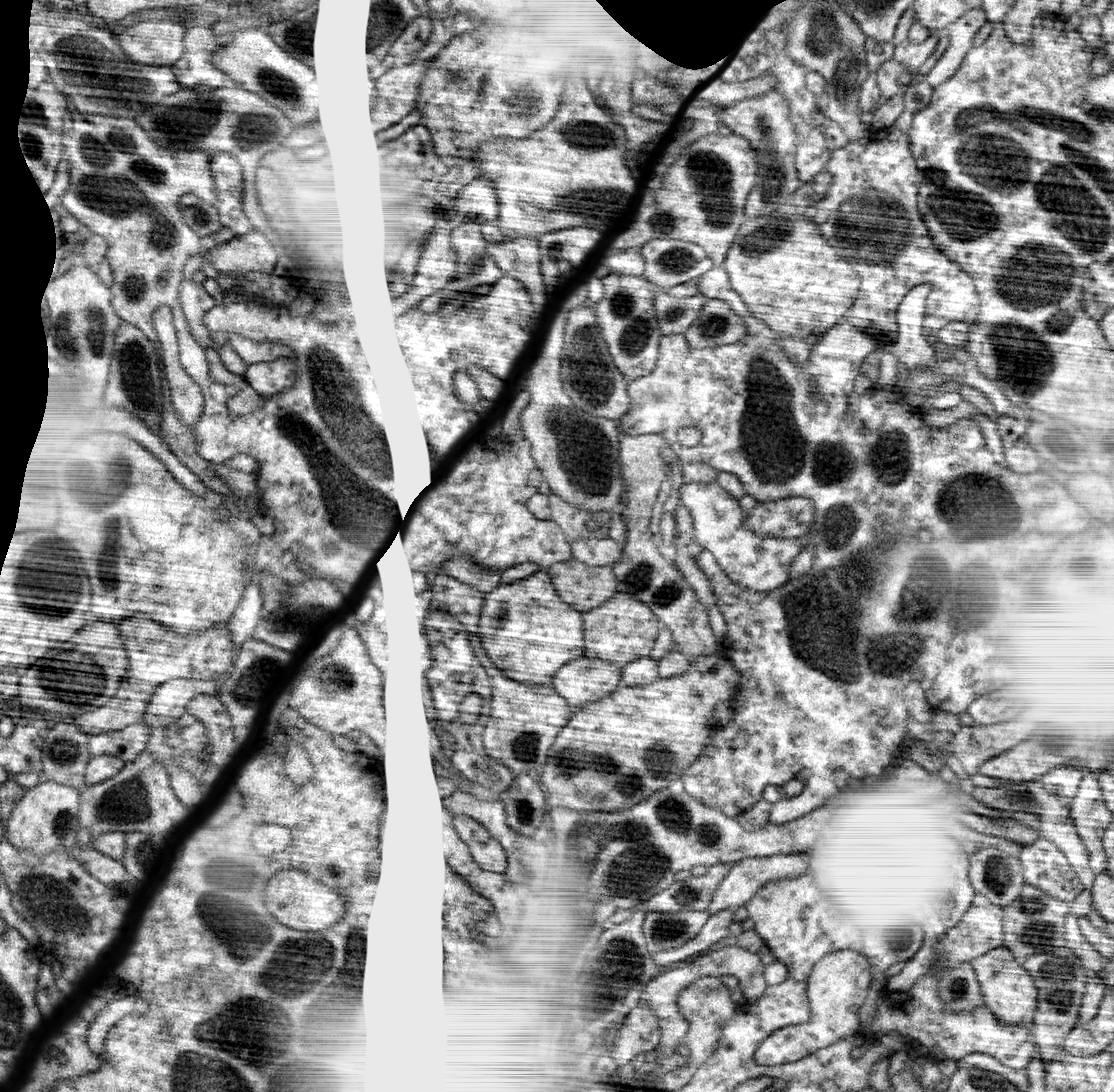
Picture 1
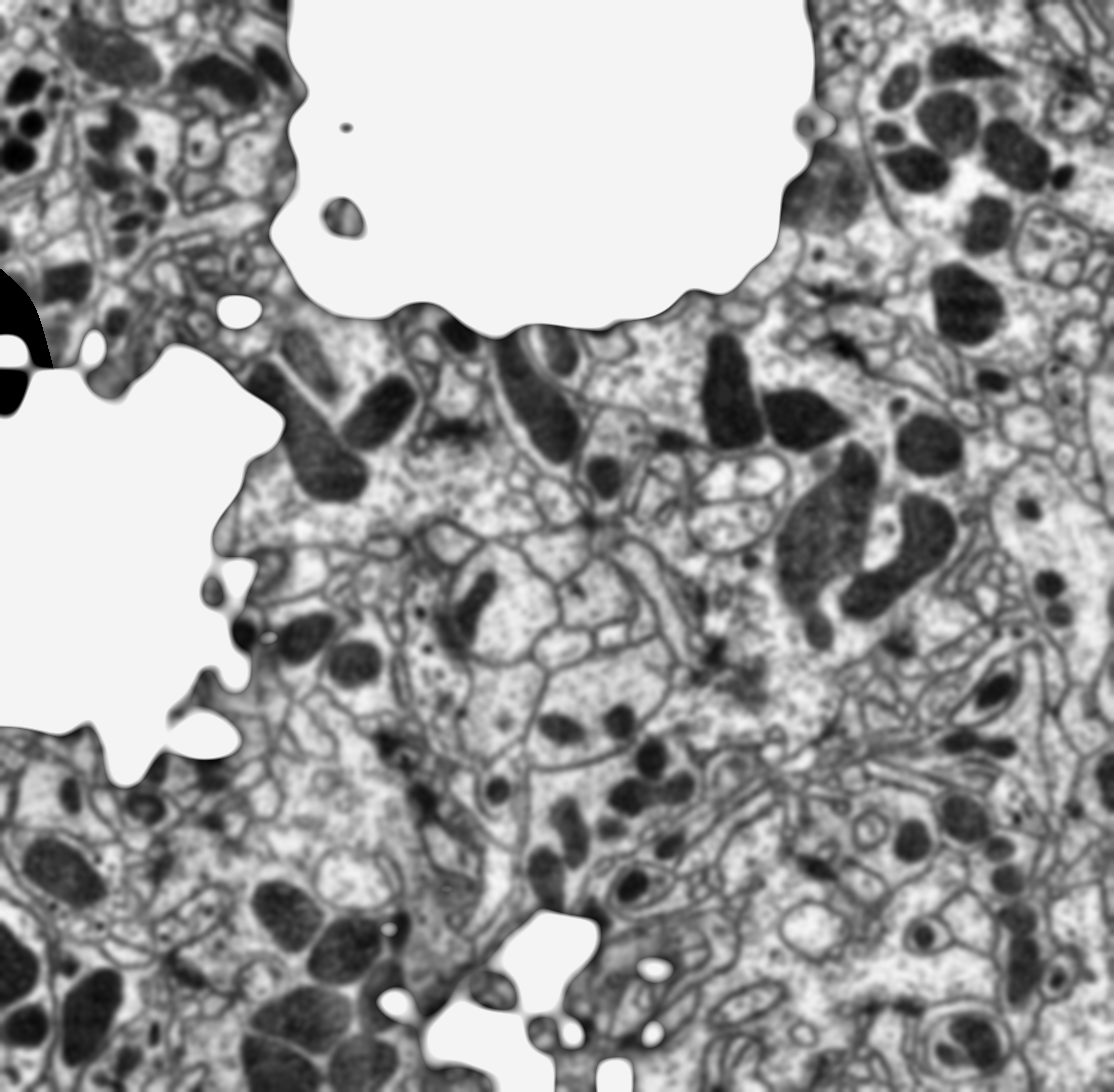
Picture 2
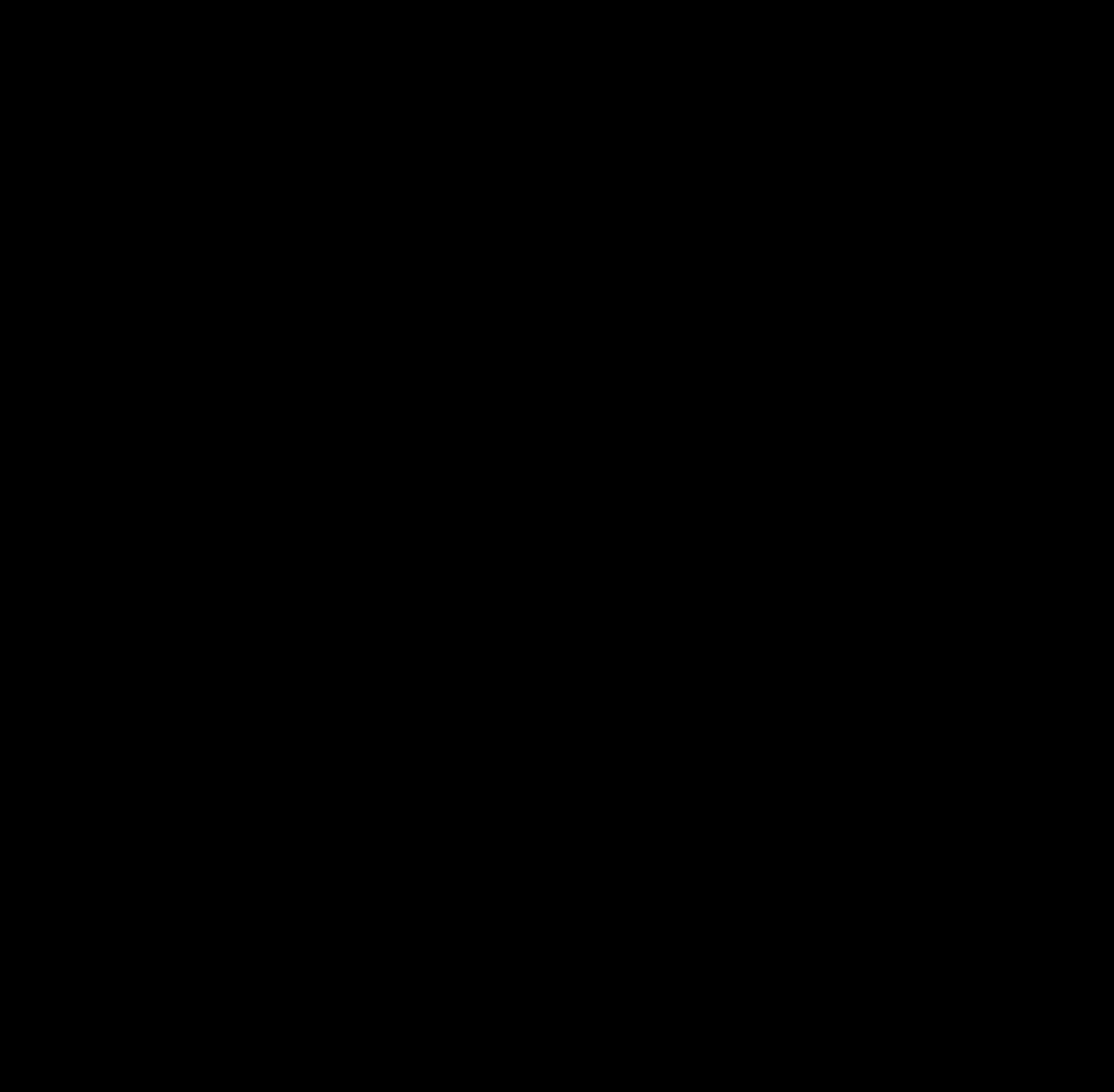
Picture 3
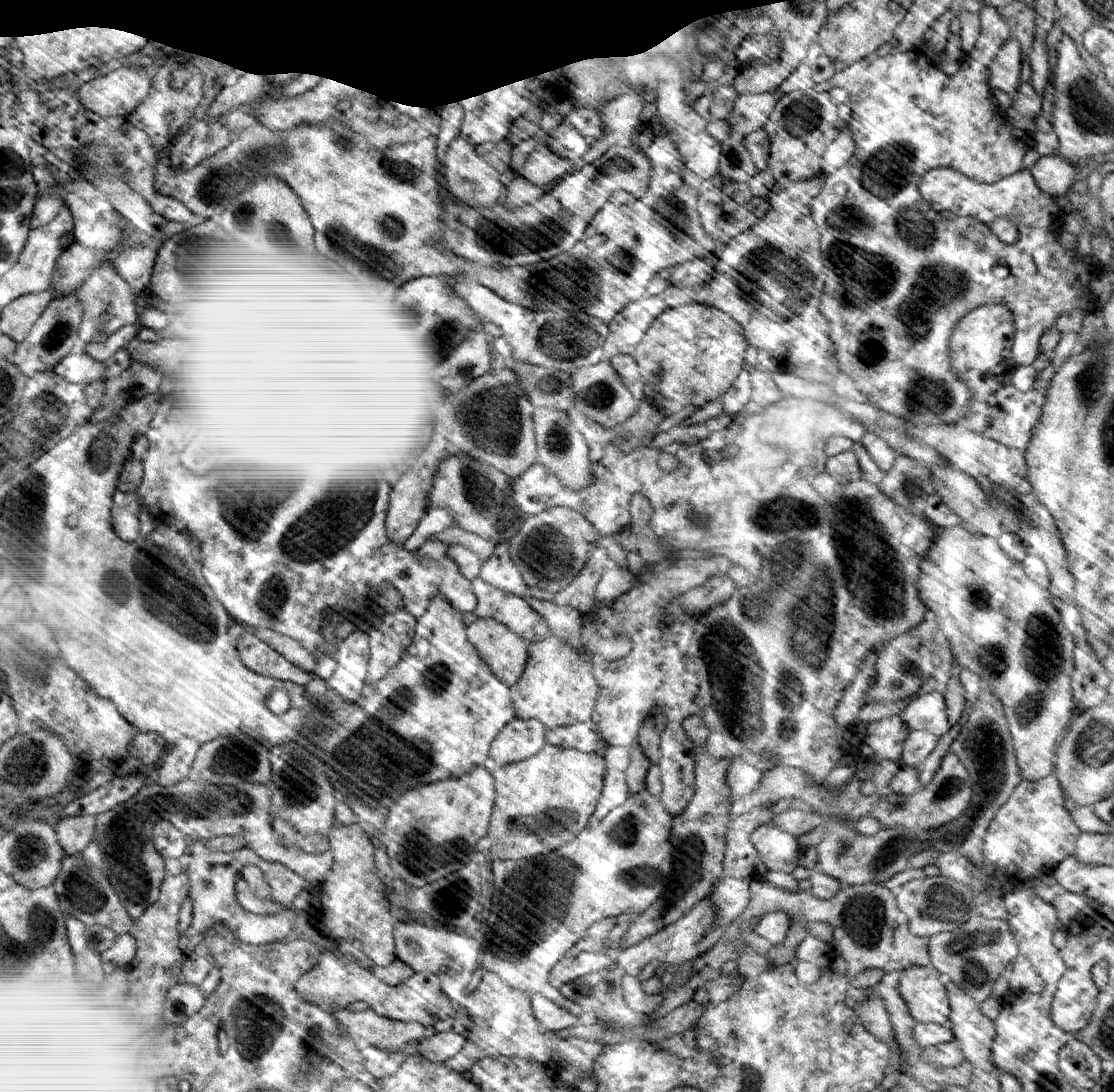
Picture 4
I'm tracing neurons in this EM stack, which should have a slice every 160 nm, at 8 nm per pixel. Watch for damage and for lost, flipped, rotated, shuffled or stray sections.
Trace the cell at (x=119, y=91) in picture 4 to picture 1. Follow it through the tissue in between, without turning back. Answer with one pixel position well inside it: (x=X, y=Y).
(x=156, y=43)

